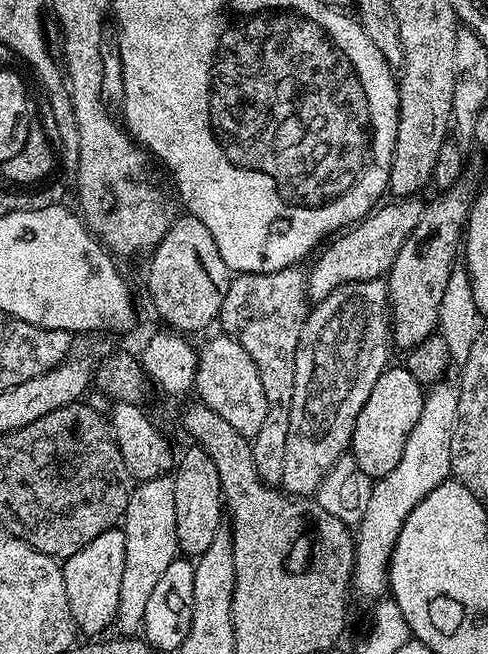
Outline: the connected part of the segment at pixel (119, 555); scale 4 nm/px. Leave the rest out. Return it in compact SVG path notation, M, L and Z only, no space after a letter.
M119 527L106 530L90 542L78 554L63 561L66 582L66 602L70 602L70 614L85 637L96 638L116 623L118 614L118 593L122 587L122 570L126 567L126 538Z

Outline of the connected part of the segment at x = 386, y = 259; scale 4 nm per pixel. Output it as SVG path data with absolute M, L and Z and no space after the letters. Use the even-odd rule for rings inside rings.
M396 198L391 201L393 204L381 203L357 224L341 231L311 261L312 272L310 268L307 273L309 301L324 300L343 284L387 277L394 266L394 258L398 258L398 250L402 250L406 238L410 238L414 226L418 226L418 218L424 212L424 204L418 201L416 198Z

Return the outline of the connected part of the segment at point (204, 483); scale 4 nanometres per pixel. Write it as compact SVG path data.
M191 446L184 453L179 453L178 463L174 468L172 481L174 482L174 522L176 523L176 546L185 557L195 558L201 556L210 547L210 542L214 542L214 534L222 527L222 520L226 512L226 505L222 499L220 490L220 479L218 470L214 466L214 461L210 459L210 454L202 450L199 446Z

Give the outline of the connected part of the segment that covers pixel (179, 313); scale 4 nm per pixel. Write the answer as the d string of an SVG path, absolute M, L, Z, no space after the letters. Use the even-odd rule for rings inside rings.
M187 214L177 215L176 220L166 230L162 242L150 253L152 261L148 264L148 296L156 307L156 312L165 320L169 329L181 334L200 332L207 324L217 323L222 310L222 298L226 298L226 290L230 286L233 273L228 271L226 262L222 262L222 254L218 254L218 245L210 235L210 230L198 218Z

